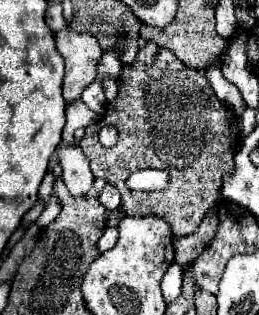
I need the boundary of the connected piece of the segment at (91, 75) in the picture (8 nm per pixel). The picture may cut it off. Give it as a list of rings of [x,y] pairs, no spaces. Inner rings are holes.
[[[63,28],[55,34],[57,50],[65,60],[65,80],[63,80],[63,98],[73,102],[81,96],[83,88],[95,80],[95,66],[101,58],[101,46],[87,32],[75,32]]]

